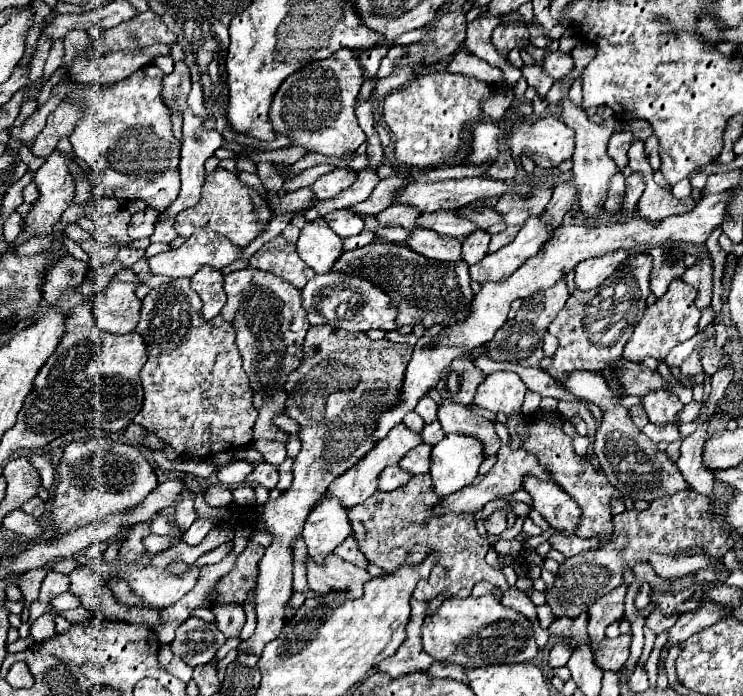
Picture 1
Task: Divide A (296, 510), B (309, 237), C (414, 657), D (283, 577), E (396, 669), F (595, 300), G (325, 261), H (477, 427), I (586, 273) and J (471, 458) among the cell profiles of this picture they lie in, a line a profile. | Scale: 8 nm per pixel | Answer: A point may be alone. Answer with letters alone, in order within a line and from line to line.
A D
B G
C E
F
H
I
J

